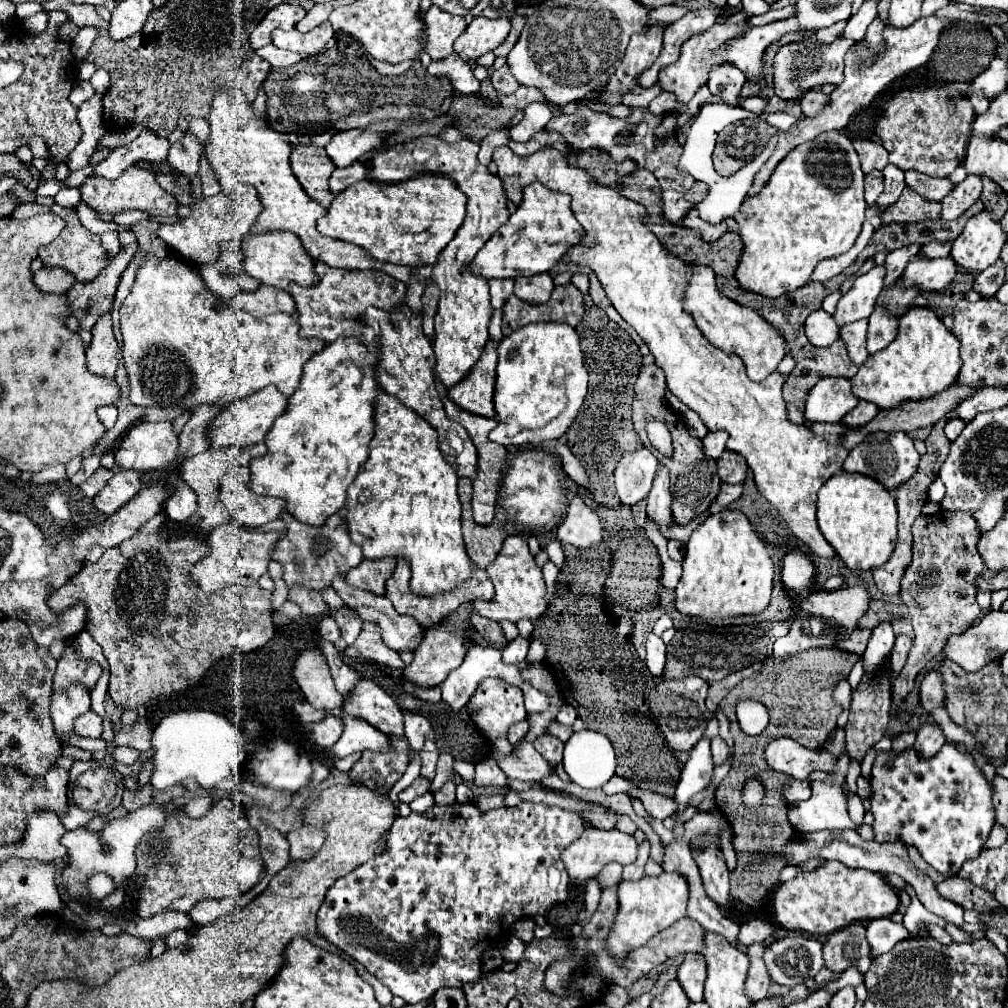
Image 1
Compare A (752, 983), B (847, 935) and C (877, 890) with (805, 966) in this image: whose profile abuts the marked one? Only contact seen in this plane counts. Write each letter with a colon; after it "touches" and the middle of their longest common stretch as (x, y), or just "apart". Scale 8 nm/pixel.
A: touches (765, 965)
B: touches (822, 952)
C: touches (807, 934)

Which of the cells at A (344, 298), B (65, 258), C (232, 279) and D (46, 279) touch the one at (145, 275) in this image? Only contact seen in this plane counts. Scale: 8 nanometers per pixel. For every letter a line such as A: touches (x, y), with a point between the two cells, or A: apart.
A: touches (308, 337)
B: apart
C: touches (211, 290)
D: apart

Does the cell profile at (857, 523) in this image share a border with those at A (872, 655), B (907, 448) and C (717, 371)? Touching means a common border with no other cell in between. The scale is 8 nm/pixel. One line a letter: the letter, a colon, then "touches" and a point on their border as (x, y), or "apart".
A: apart
B: touches (869, 476)
C: touches (816, 514)

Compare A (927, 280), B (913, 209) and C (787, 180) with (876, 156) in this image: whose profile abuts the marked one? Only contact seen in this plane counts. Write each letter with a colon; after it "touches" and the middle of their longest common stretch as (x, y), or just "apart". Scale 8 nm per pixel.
A: apart
B: apart
C: touches (858, 157)

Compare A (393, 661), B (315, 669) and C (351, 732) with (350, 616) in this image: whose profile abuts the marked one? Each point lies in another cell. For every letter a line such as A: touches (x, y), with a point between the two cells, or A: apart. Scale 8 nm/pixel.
A: touches (357, 635)
B: apart
C: apart

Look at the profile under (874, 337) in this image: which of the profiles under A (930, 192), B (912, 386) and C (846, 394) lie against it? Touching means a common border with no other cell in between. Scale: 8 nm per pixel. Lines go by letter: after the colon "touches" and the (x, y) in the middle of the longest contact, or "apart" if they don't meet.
A: apart
B: touches (890, 342)
C: apart

